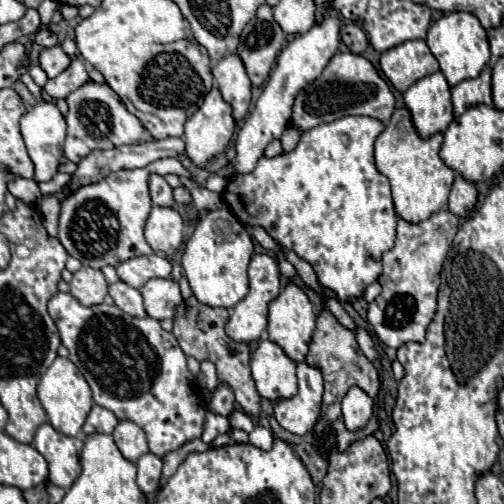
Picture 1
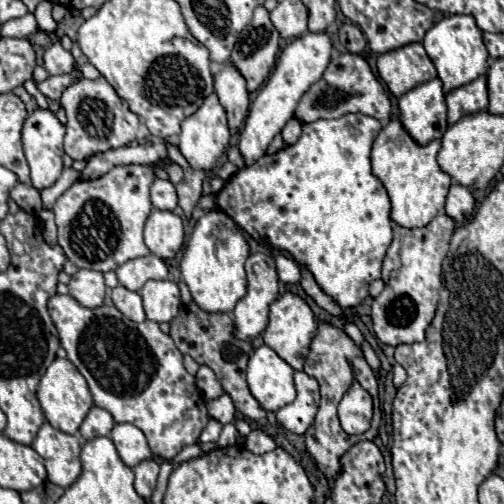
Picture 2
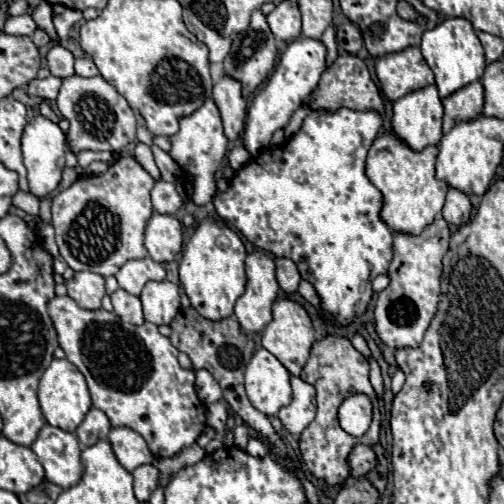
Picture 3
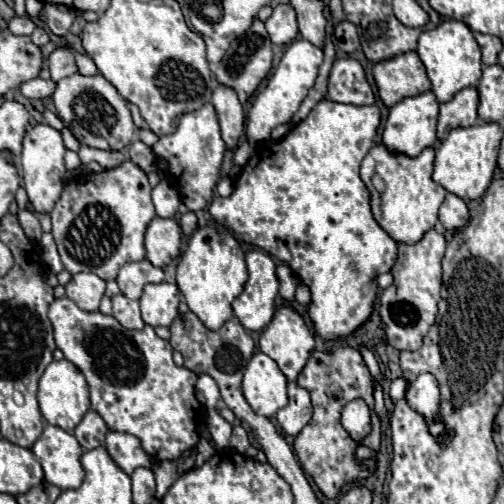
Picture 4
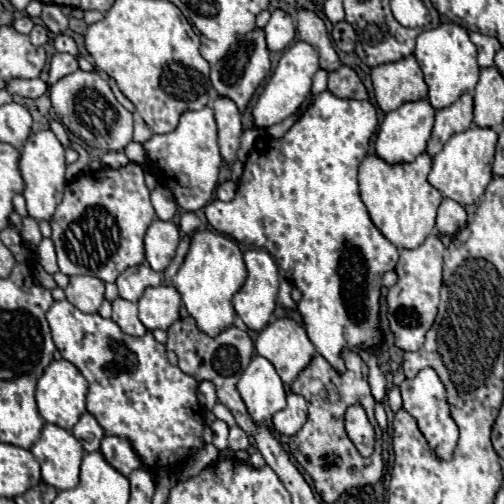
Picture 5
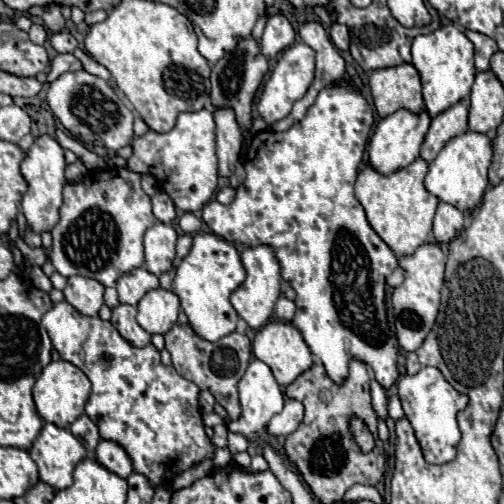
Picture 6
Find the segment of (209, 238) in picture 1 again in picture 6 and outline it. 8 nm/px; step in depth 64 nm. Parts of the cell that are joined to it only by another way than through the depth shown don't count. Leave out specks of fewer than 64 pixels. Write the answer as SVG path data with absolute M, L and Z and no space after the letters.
M200 232L194 236L194 244L186 258L176 268L172 292L180 298L180 306L188 316L192 330L208 342L216 342L236 330L238 314L230 304L230 294L244 282L246 272L240 262L238 250L224 238L212 232Z

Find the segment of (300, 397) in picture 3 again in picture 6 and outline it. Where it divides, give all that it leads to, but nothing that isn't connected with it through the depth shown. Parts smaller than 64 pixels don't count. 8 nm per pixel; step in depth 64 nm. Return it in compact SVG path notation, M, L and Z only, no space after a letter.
M286 400L284 404L284 410L278 412L266 426L266 432L270 436L288 436L292 434L298 426L300 426L300 420L304 416L304 406L298 402L298 400Z

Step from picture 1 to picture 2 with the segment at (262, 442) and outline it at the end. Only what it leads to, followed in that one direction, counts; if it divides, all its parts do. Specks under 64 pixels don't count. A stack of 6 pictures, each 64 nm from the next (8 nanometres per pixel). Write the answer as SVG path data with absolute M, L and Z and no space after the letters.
M252 430L246 438L246 448L250 452L256 452L256 454L266 454L266 452L272 452L272 438L262 430Z

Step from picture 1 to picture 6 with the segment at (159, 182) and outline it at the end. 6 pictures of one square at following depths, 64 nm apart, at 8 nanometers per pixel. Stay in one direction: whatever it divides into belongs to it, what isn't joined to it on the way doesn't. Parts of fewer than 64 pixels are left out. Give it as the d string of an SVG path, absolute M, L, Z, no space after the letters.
M156 192L152 196L152 212L156 216L158 222L164 222L164 224L170 224L174 218L176 218L176 208L174 208L174 202L170 200L168 194L164 192Z

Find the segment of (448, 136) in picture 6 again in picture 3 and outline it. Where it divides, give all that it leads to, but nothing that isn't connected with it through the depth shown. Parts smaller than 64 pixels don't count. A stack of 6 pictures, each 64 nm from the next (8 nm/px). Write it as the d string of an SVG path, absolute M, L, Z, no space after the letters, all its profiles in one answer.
M472 82L460 90L456 90L452 96L442 100L444 104L444 120L442 120L442 132L448 134L454 124L464 120L476 120L476 116L482 114L484 106L484 88L480 82Z

